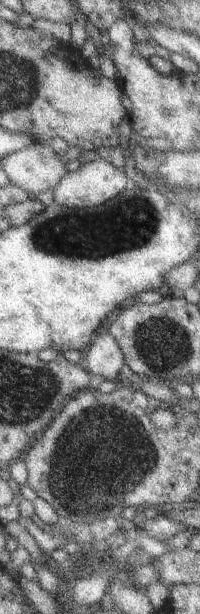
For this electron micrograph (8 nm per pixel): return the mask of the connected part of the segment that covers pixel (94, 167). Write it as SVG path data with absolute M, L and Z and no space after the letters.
M98 156L91 162L81 163L77 170L67 172L63 180L53 189L53 196L54 201L65 208L93 208L93 206L109 202L114 196L133 186L135 186L135 182L129 180L121 168L113 166L111 162Z

